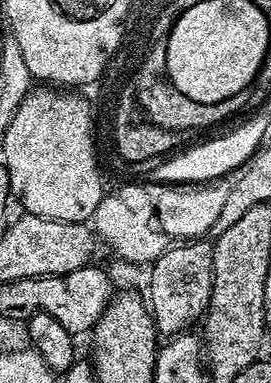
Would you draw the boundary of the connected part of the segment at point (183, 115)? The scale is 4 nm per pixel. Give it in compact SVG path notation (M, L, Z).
M159 46L154 48L142 69L142 81L137 82L134 90L138 97L138 104L142 107L141 114L147 121L158 128L166 129L170 132L187 132L188 130L207 130L213 124L222 124L229 116L234 116L246 104L248 98L246 92L237 92L232 98L221 100L219 104L205 104L196 102L188 98L188 94L180 94L176 86L166 75L166 49Z

